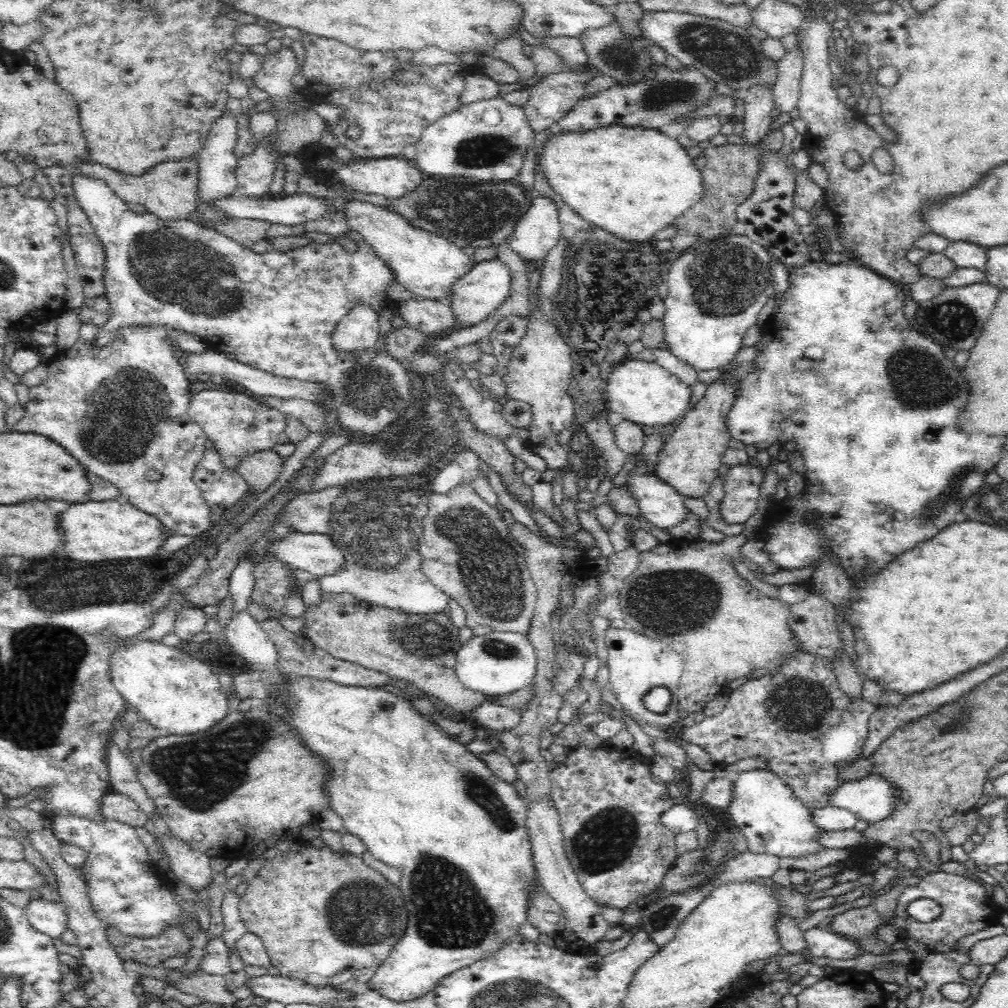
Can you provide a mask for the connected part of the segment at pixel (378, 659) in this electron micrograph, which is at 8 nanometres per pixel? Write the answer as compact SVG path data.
M324 592L322 602L316 606L306 607L302 618L306 620L302 636L306 637L316 648L328 652L335 659L349 663L358 663L361 667L371 671L383 672L392 678L406 680L413 683L424 695L434 696L447 704L448 711L461 714L464 719L474 721L471 713L483 702L487 696L466 688L455 673L457 652L461 647L458 639L458 628L450 620L448 608L442 612L426 612L418 614L402 612L397 608L388 608L380 604L370 604L365 600L358 600L352 592Z

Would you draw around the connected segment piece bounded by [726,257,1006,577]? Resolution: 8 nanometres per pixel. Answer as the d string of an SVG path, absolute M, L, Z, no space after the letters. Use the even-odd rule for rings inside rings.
M816 257L808 265L790 269L789 274L789 288L778 302L778 311L775 316L764 325L761 339L756 344L757 369L740 380L738 400L727 414L726 426L731 438L741 440L744 445L752 445L757 451L766 450L775 443L784 444L794 440L800 456L804 459L805 487L803 491L794 497L782 499L782 502L789 507L784 514L784 519L771 520L760 533L770 560L773 563L776 562L780 569L802 569L807 565L815 568L820 561L822 544L829 544L834 554L839 556L842 568L852 577L859 569L866 568L867 565L869 568L879 568L892 557L906 552L906 548L914 548L914 544L922 540L930 540L940 530L957 522L956 514L959 515L962 510L963 501L986 484L985 475L994 469L996 462L1006 453L1000 449L1004 439L991 436L986 438L986 435L982 433L964 433L954 428L954 416L958 416L958 408L966 404L966 396L968 396L966 380L956 370L952 360L942 356L940 343L934 342L930 337L921 336L914 323L912 324L905 318L902 307L906 292L900 290L899 285L866 269L857 261L845 259L839 264L829 264L820 257ZM806 510L815 510L816 515L819 515L822 532L804 523L802 516L806 514Z

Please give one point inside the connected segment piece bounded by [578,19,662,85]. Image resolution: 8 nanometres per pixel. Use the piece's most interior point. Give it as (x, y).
(627, 60)

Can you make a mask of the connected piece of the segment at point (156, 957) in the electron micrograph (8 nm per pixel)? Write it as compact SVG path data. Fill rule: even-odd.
M108 927L107 938L122 962L136 960L144 966L160 966L167 958L186 955L191 948L189 932L180 927L153 939L123 938L114 927Z

